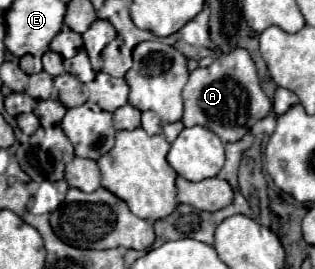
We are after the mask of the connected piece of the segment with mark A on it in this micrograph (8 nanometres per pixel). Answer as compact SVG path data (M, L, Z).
M235 49L227 55L219 55L209 67L197 67L183 89L183 125L201 125L211 129L223 143L239 141L259 119L271 111L271 101L263 93L257 77L257 69L251 55L245 49Z

